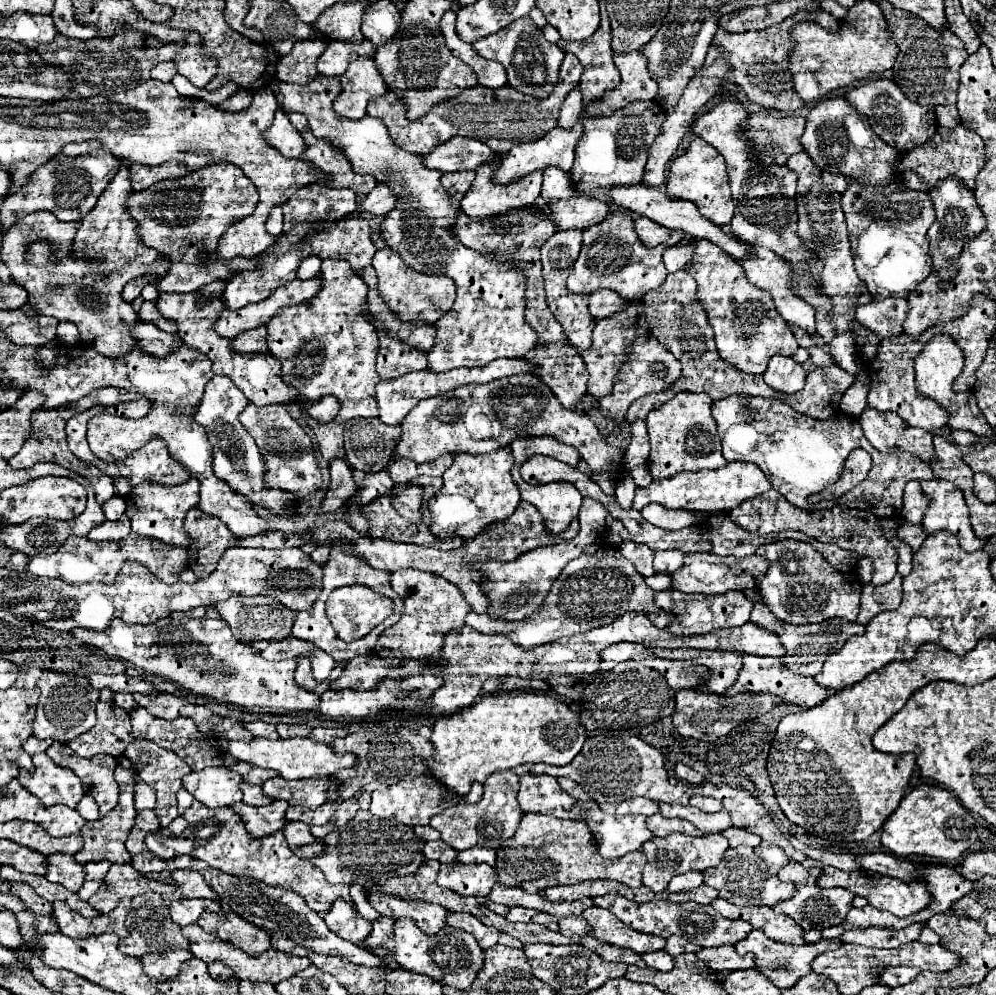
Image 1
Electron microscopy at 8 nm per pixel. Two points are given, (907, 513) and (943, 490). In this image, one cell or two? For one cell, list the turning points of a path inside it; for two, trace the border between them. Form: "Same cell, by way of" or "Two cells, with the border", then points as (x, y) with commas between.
Two cells, with the border (919, 480), (920, 489), (922, 490), (922, 493), (926, 495), (926, 497), (928, 498), (928, 506), (926, 512), (924, 513), (922, 524)

